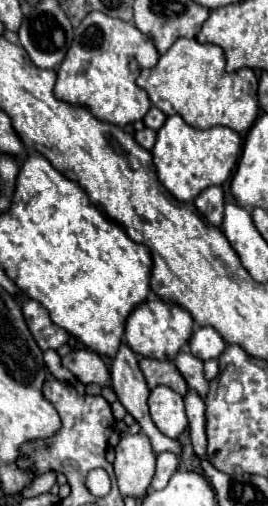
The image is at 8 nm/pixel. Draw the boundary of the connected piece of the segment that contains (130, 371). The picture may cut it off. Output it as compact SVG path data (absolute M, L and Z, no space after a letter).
M121 344L119 350L117 350L117 354L115 354L115 358L111 360L111 378L113 378L113 386L115 386L113 390L115 390L117 398L119 398L119 402L121 402L121 404L125 406L125 410L131 412L133 418L141 424L141 432L149 436L155 454L167 452L167 450L169 450L169 452L175 452L175 454L181 454L181 444L179 444L177 440L173 440L173 438L161 434L161 432L157 430L157 426L153 424L153 420L149 418L149 408L147 408L149 388L147 388L145 378L143 378L141 370L139 370L139 358L137 358L137 354L135 354L127 344Z

